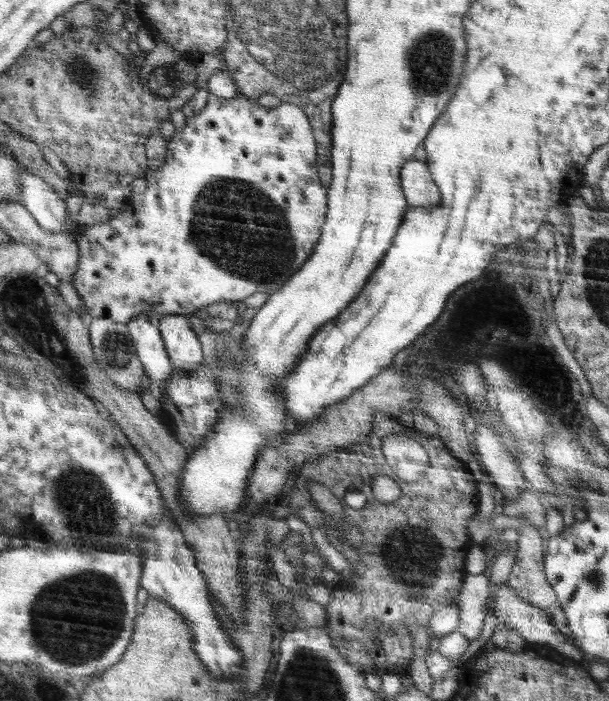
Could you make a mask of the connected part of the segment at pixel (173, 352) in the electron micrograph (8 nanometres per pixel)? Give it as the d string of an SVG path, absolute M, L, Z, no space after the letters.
M163 315L156 321L159 325L165 349L175 370L196 372L204 364L202 347L185 315Z

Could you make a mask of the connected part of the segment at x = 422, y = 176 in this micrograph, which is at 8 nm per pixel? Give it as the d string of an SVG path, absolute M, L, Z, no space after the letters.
M413 159L404 165L402 172L404 194L413 207L442 205L442 193L431 178L430 168Z

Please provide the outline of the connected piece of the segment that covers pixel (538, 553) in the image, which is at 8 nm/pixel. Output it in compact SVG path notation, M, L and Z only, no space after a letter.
M503 515L495 518L493 526L495 528L495 532L502 531L507 528L514 528L519 534L517 539L519 549L516 553L514 566L506 581L508 588L511 589L511 591L515 593L522 602L546 611L554 629L557 629L559 632L566 635L570 642L576 645L572 632L568 629L566 617L562 612L560 603L558 603L558 598L554 593L554 589L548 583L545 576L544 559L546 551L546 536L543 531L540 531L539 528L526 521L526 519L514 518L509 515Z

